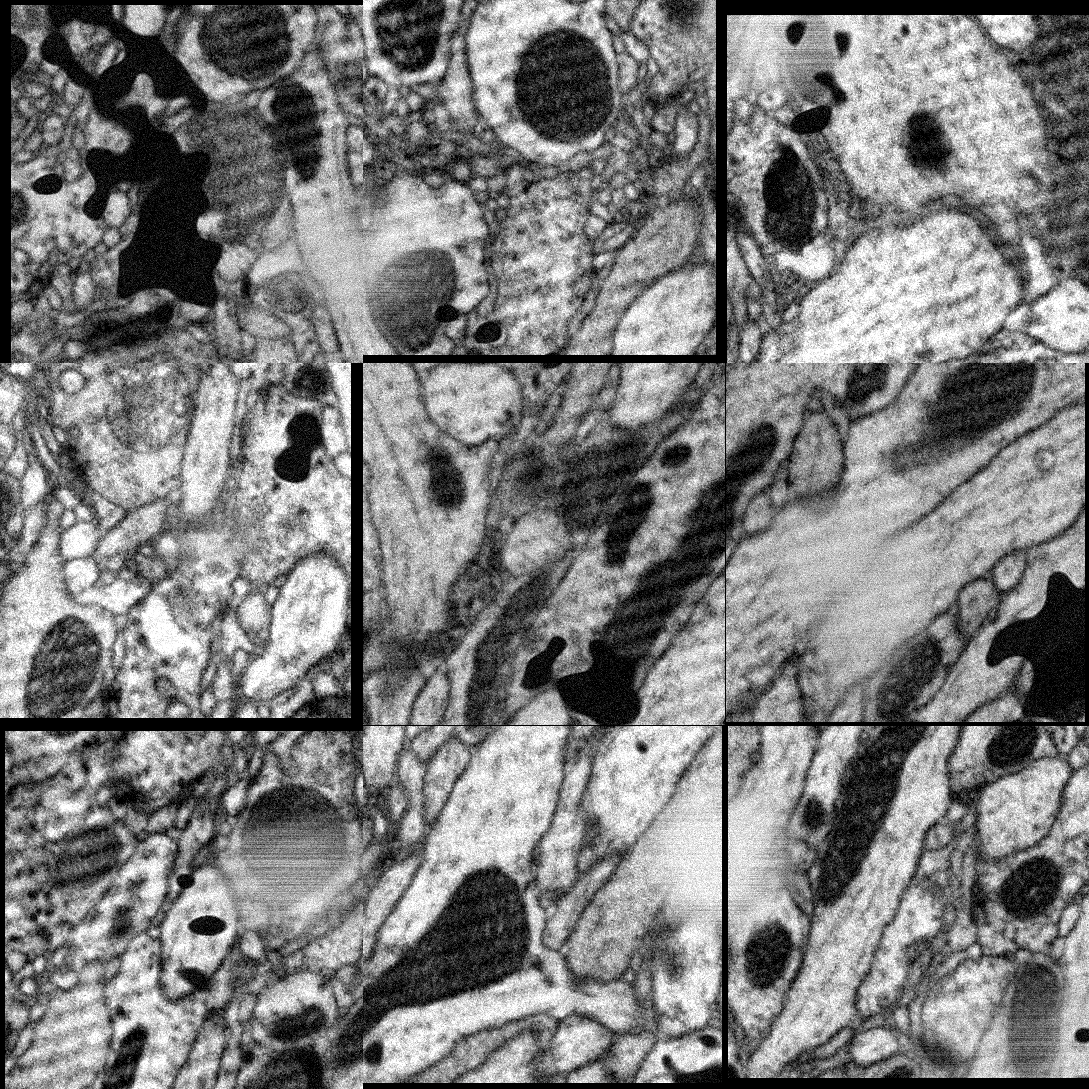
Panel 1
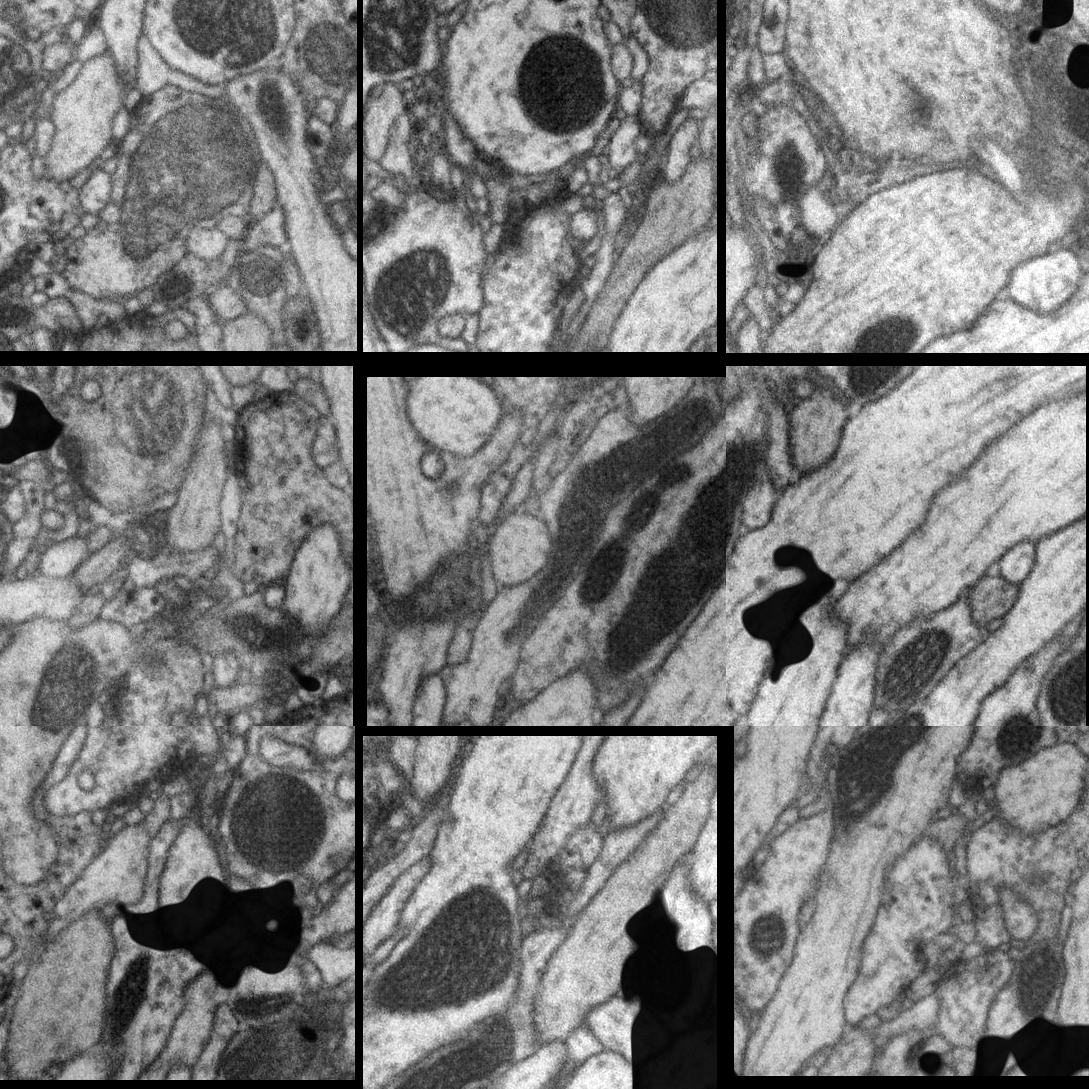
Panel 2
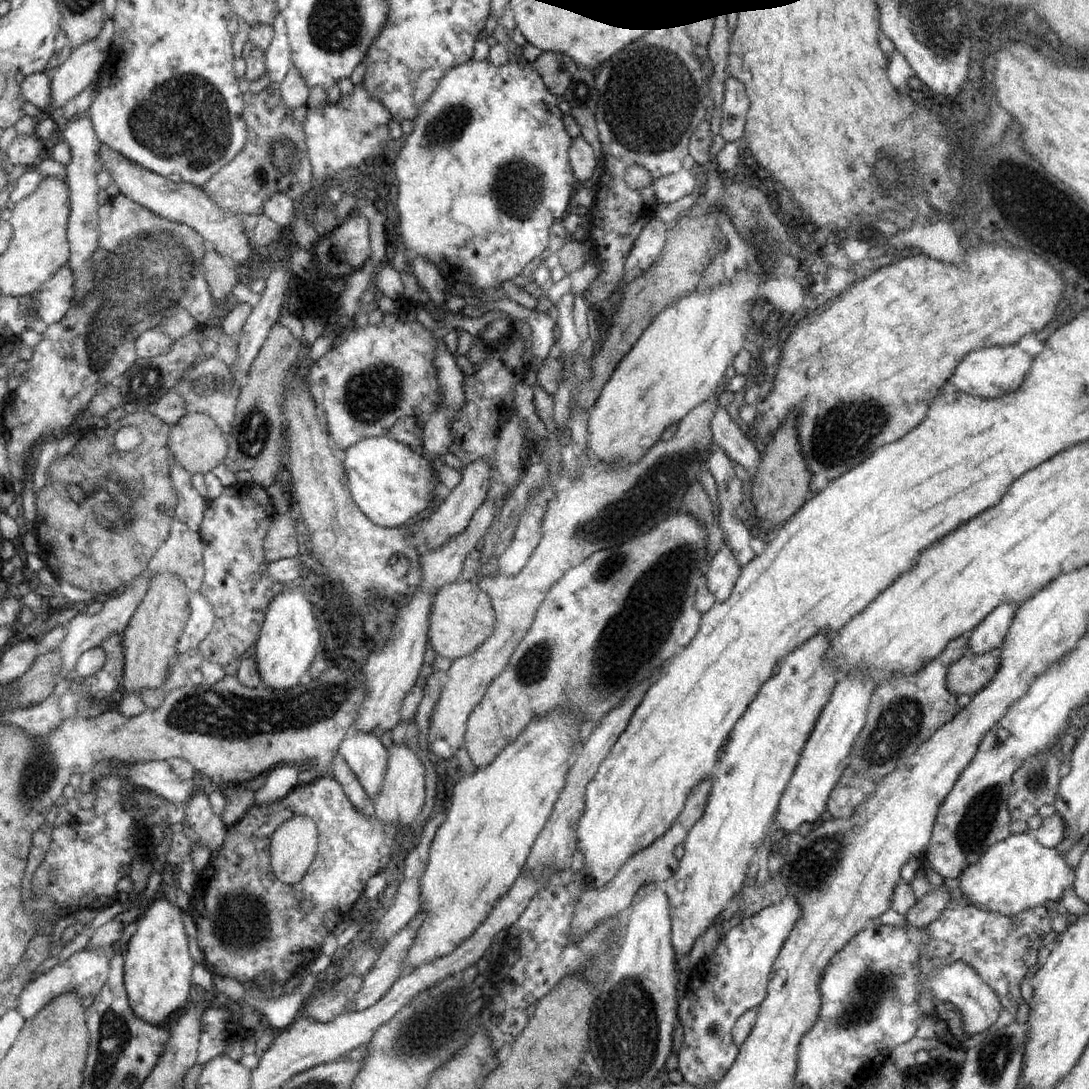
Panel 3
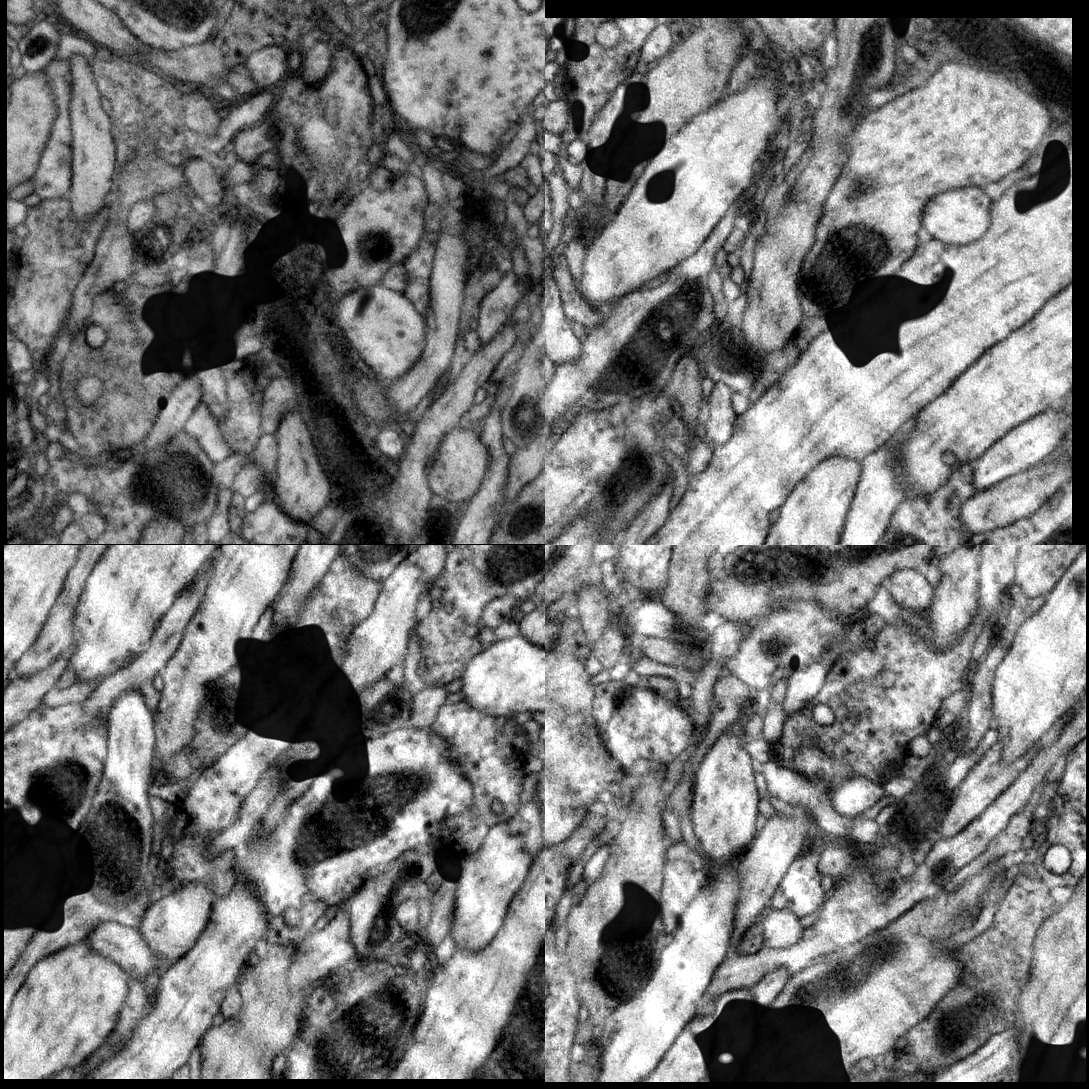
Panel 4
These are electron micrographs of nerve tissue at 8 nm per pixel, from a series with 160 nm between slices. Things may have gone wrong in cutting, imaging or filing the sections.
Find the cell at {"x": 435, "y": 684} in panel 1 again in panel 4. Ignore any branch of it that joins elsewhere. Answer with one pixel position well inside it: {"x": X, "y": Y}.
{"x": 911, "y": 591}

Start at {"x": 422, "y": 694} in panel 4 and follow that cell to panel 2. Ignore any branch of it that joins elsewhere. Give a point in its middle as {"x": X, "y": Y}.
{"x": 948, "y": 830}

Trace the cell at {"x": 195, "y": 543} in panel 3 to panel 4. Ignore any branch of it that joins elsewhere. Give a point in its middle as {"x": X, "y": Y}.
{"x": 201, "y": 426}

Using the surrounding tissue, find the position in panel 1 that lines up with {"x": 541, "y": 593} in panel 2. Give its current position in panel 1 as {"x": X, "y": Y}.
{"x": 536, "y": 578}

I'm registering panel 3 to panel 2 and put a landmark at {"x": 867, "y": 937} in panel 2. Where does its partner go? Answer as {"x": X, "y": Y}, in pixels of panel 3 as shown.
{"x": 820, "y": 1040}

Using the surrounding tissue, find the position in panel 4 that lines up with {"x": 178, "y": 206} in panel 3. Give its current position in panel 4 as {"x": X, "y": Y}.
{"x": 177, "y": 71}

